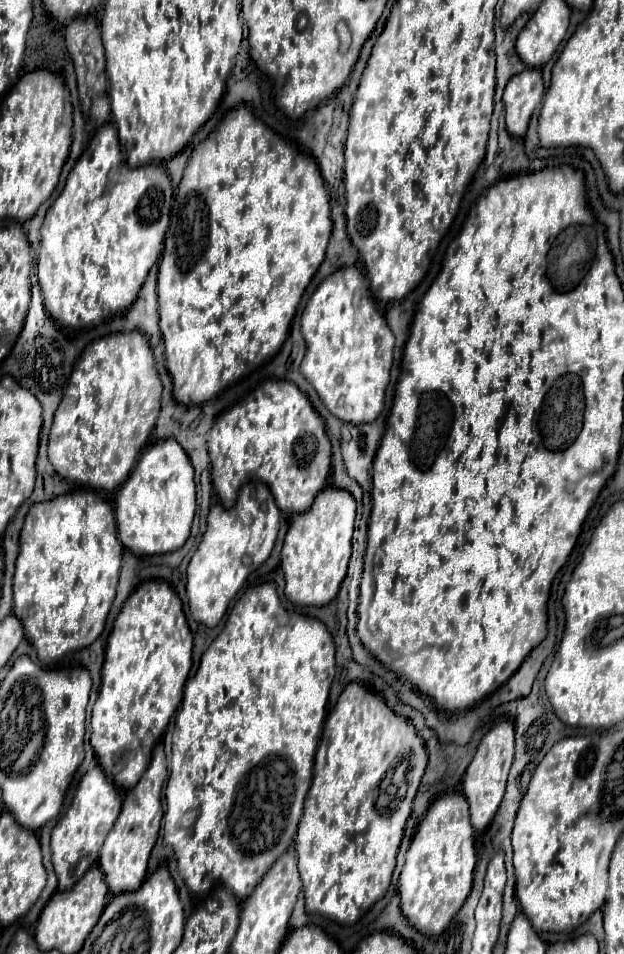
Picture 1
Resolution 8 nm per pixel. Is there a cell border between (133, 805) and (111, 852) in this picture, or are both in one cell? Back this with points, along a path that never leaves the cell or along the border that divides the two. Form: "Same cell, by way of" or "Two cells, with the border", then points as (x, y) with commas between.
Same cell, by way of (109, 851)

